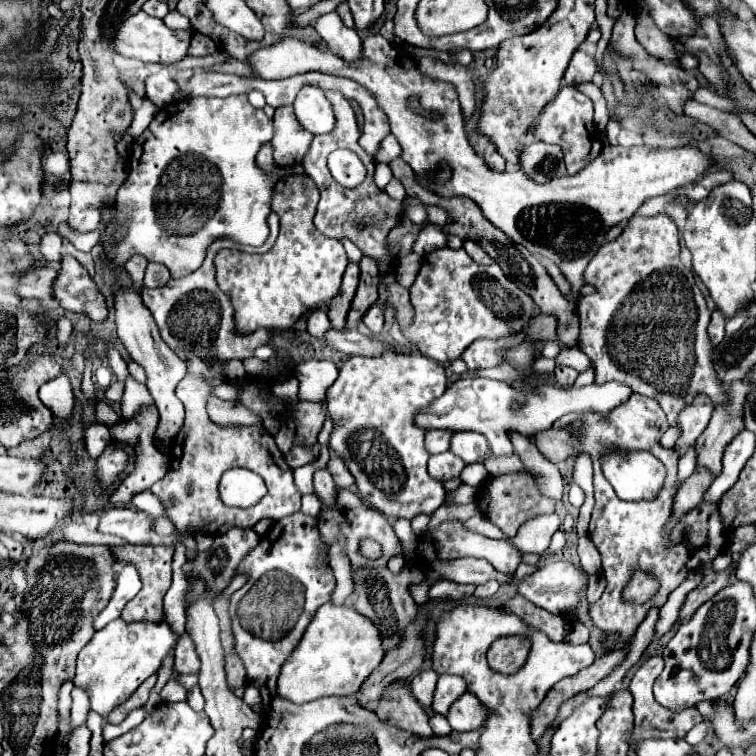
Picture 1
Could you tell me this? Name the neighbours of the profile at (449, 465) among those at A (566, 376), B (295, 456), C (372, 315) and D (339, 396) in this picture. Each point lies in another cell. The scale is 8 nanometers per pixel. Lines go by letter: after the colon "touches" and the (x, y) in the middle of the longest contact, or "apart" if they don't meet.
A: apart
B: apart
C: apart
D: touches (429, 473)

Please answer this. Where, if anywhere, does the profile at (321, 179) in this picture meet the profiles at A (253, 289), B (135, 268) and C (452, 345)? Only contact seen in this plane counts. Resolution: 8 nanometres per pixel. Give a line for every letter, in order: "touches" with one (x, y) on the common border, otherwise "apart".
A: touches (315, 213)
B: apart
C: touches (411, 308)

